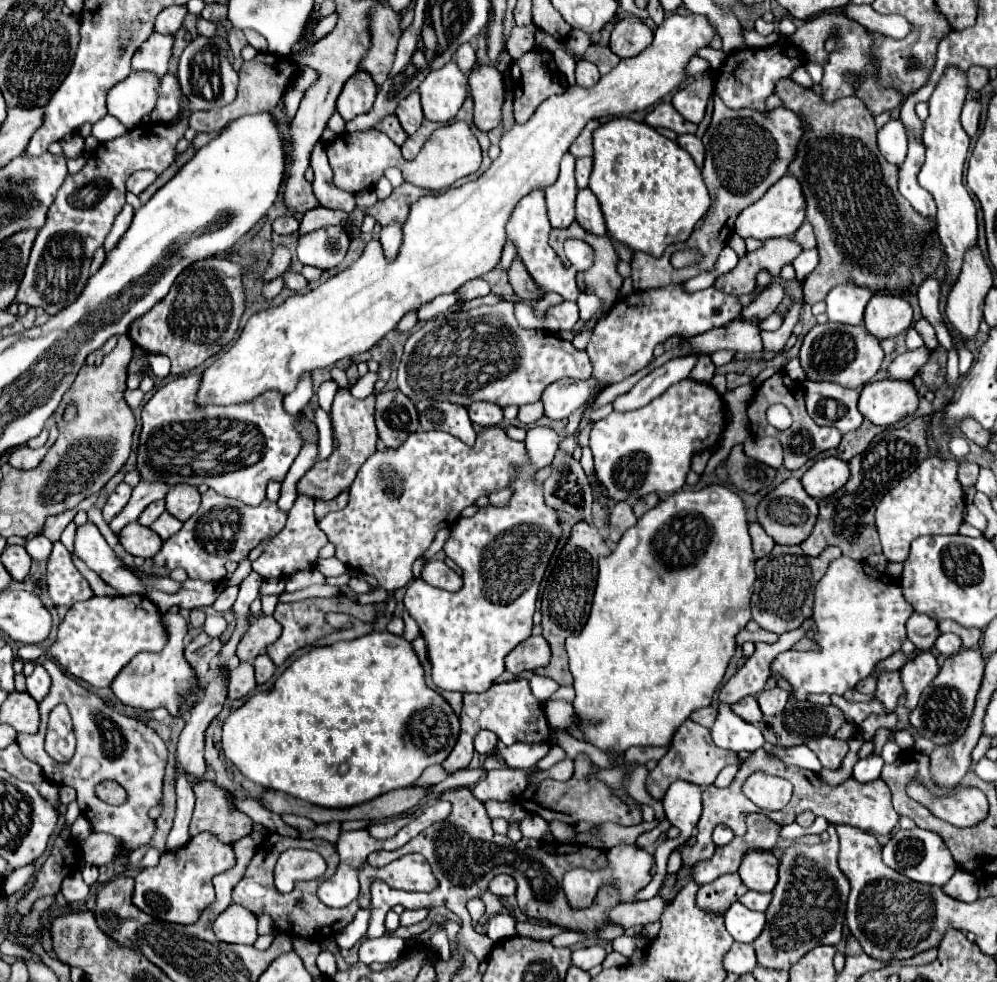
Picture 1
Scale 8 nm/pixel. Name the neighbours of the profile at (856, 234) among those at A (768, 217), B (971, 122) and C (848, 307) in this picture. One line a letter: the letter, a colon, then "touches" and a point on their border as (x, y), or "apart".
A: touches (801, 190)
B: apart
C: touches (852, 283)

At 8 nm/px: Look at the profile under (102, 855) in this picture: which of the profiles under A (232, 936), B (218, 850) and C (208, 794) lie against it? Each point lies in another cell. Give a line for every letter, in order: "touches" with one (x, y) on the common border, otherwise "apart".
A: apart
B: apart
C: apart

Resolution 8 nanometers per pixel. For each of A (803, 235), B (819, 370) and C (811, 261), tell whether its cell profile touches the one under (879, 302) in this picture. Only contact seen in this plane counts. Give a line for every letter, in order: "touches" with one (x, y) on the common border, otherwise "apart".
A: apart
B: touches (871, 333)
C: apart

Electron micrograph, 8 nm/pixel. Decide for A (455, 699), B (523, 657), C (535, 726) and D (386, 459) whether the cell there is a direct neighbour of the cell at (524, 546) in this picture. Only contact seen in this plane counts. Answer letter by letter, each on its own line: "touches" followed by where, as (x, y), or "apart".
A: touches (450, 690)
B: touches (512, 649)
C: touches (479, 692)
D: touches (520, 465)

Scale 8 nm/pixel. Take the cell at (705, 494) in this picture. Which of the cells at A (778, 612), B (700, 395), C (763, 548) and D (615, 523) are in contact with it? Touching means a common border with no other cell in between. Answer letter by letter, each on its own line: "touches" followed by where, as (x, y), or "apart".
A: touches (753, 588)
B: touches (671, 493)
C: touches (751, 541)
D: touches (625, 531)

